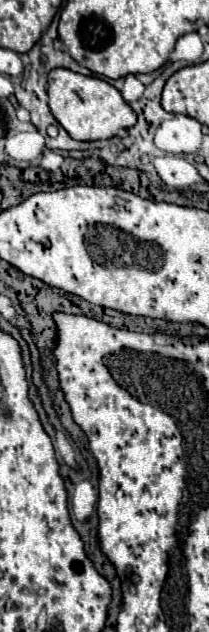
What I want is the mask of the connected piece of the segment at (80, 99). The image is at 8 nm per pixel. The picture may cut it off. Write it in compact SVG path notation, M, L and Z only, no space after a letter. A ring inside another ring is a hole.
M54 68L48 74L48 106L52 116L74 140L114 138L122 130L136 124L136 112L120 96L120 92L96 76L82 76L66 68Z

